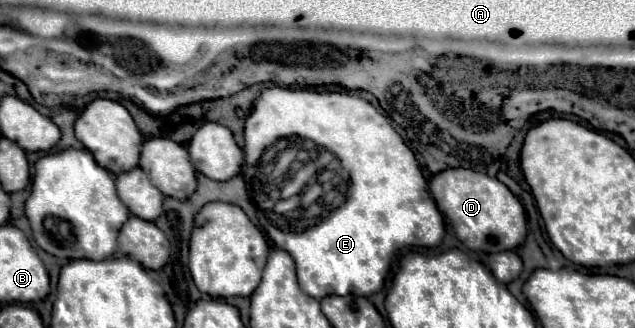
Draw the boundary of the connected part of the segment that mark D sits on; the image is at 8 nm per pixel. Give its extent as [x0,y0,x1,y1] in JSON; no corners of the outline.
[429,169,527,253]

